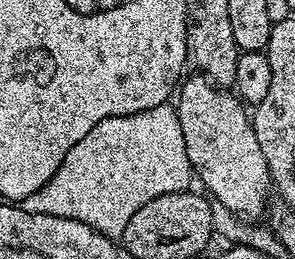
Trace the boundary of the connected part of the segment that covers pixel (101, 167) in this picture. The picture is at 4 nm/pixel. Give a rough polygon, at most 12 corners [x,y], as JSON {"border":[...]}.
{"border":[[166,103],[98,122],[36,193],[41,212],[120,238],[189,191]]}

